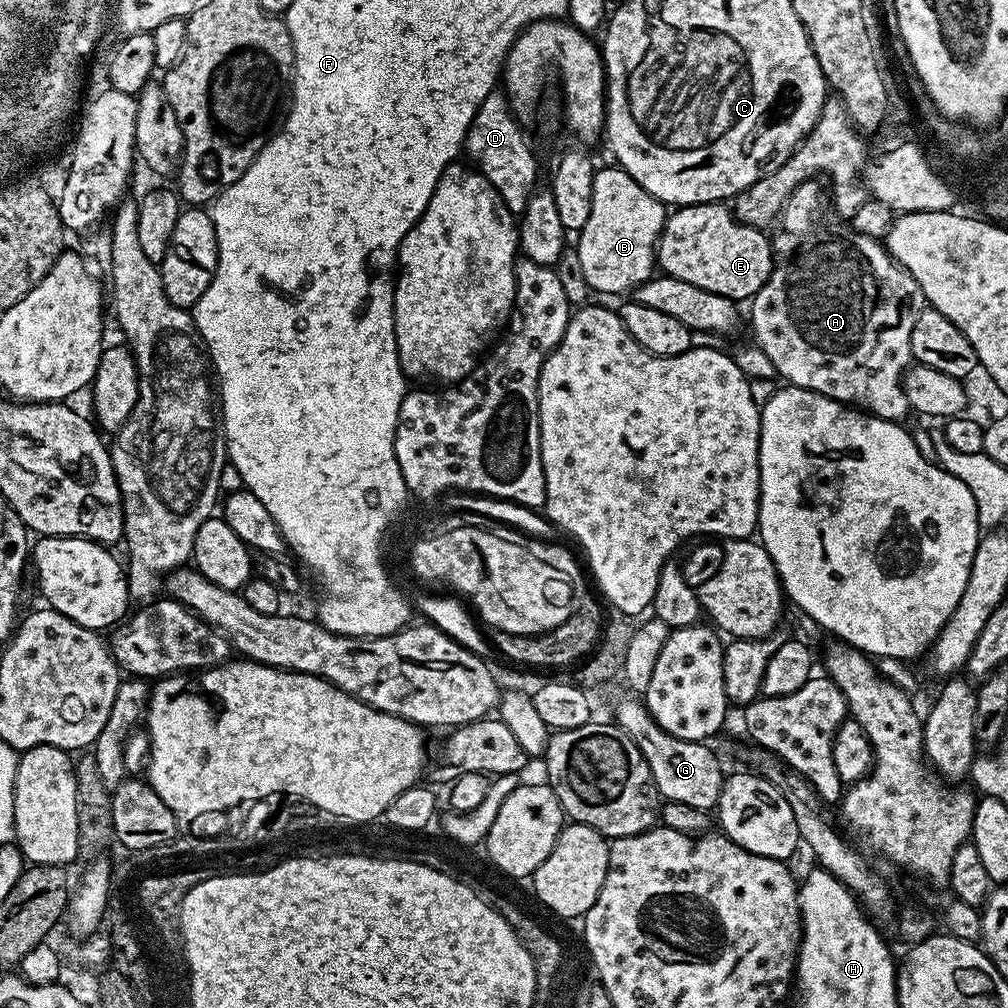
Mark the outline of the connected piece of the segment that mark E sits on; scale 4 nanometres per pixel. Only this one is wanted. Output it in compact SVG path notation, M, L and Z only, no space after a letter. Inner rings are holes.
M727 203L685 204L667 213L660 242L656 245L656 263L665 276L682 278L682 282L690 282L690 286L710 290L733 302L748 302L762 290L762 286L766 286L772 273L772 241L764 235L761 229L736 219Z

